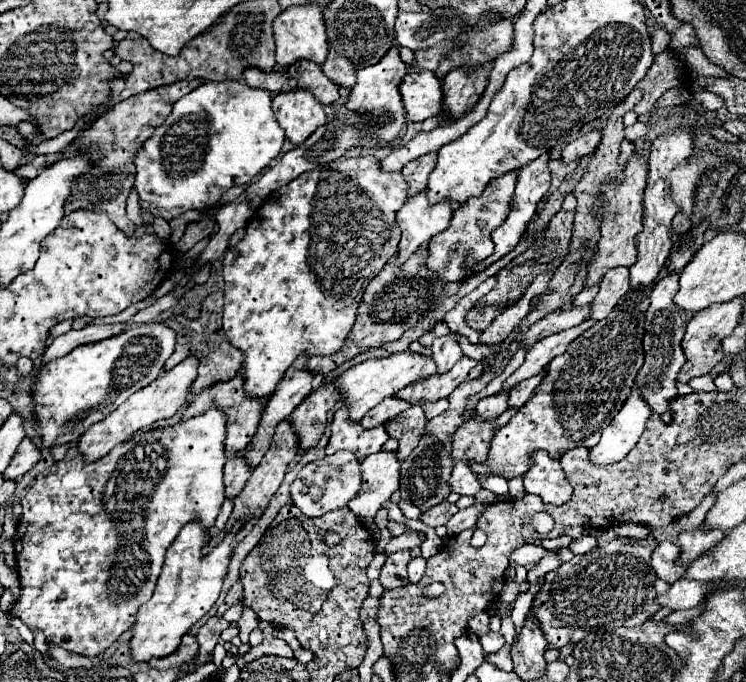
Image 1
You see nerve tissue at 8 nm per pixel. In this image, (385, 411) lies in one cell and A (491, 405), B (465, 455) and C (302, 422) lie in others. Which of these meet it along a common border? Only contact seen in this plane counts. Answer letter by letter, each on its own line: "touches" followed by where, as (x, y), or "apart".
A: apart
B: apart
C: apart

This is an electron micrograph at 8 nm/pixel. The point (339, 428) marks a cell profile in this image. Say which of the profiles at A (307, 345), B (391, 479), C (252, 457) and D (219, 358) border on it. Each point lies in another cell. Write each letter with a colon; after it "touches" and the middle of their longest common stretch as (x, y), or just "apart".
A: apart
B: touches (370, 454)
C: apart
D: apart

